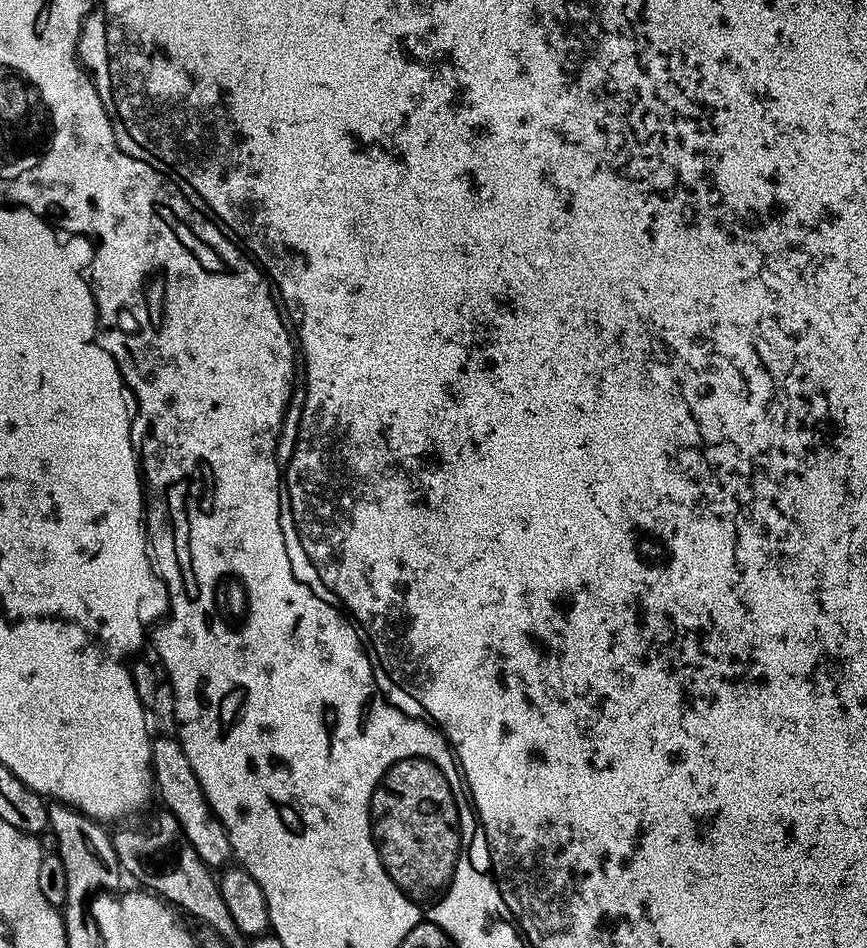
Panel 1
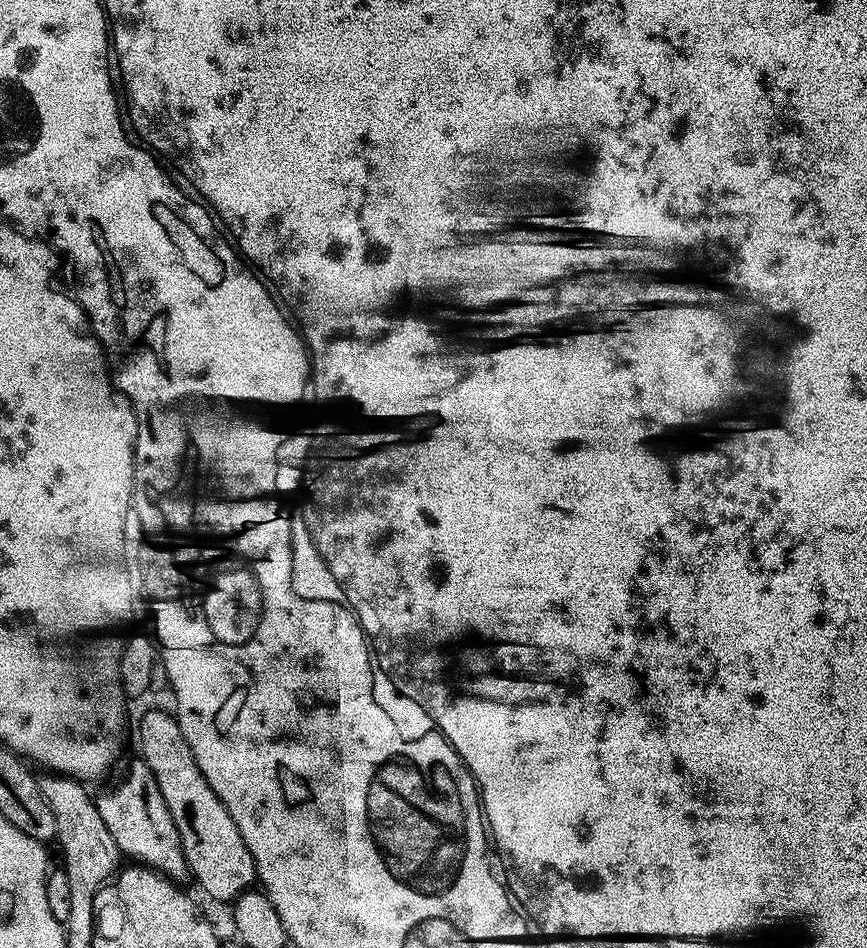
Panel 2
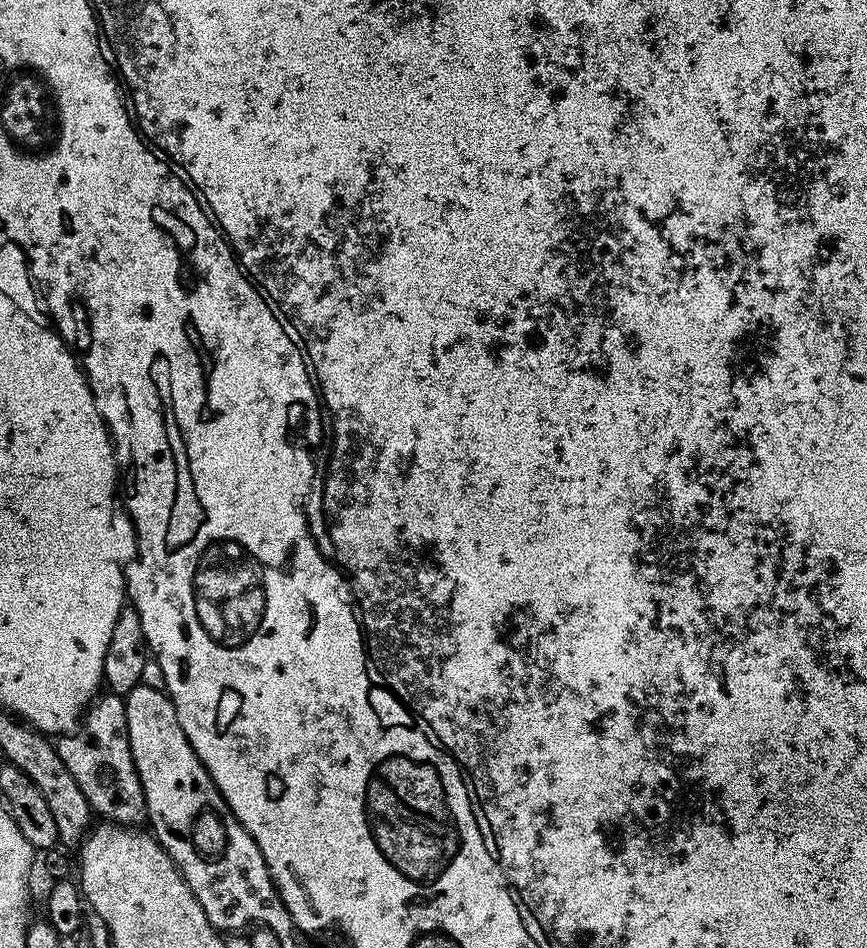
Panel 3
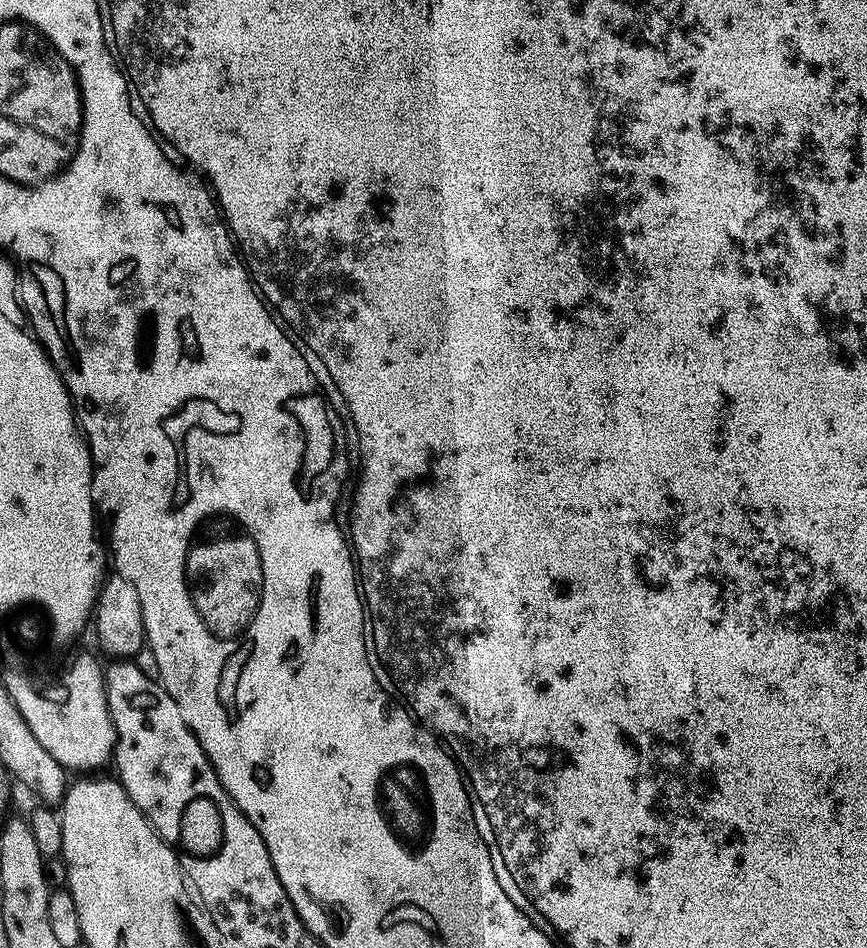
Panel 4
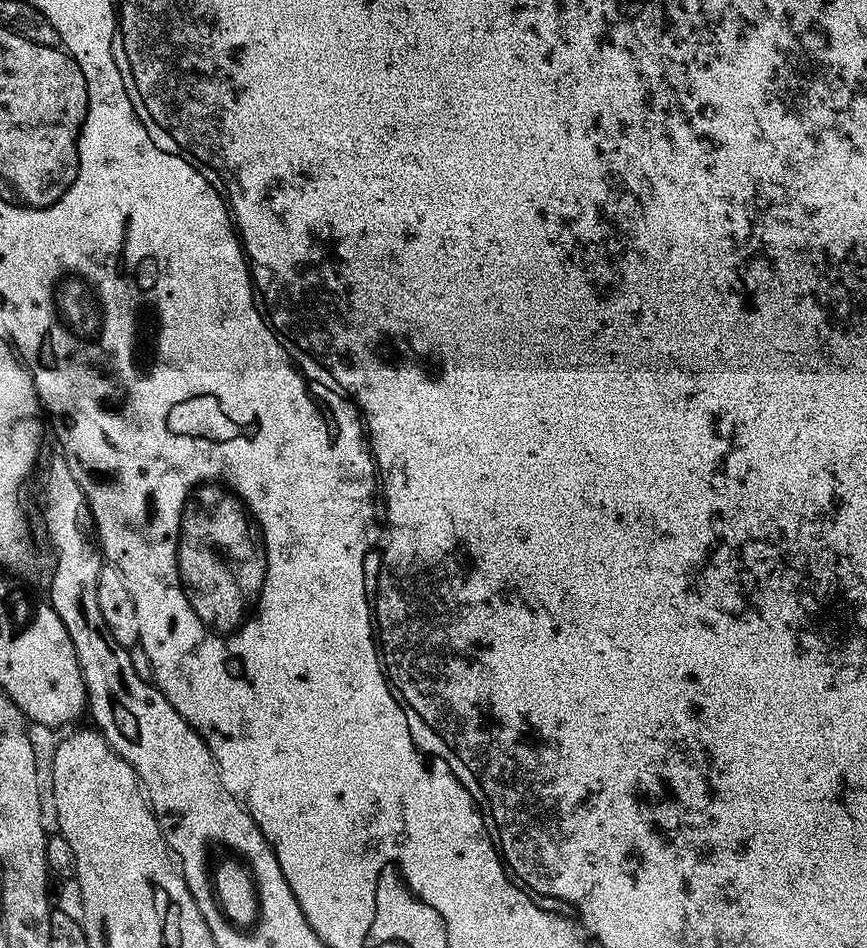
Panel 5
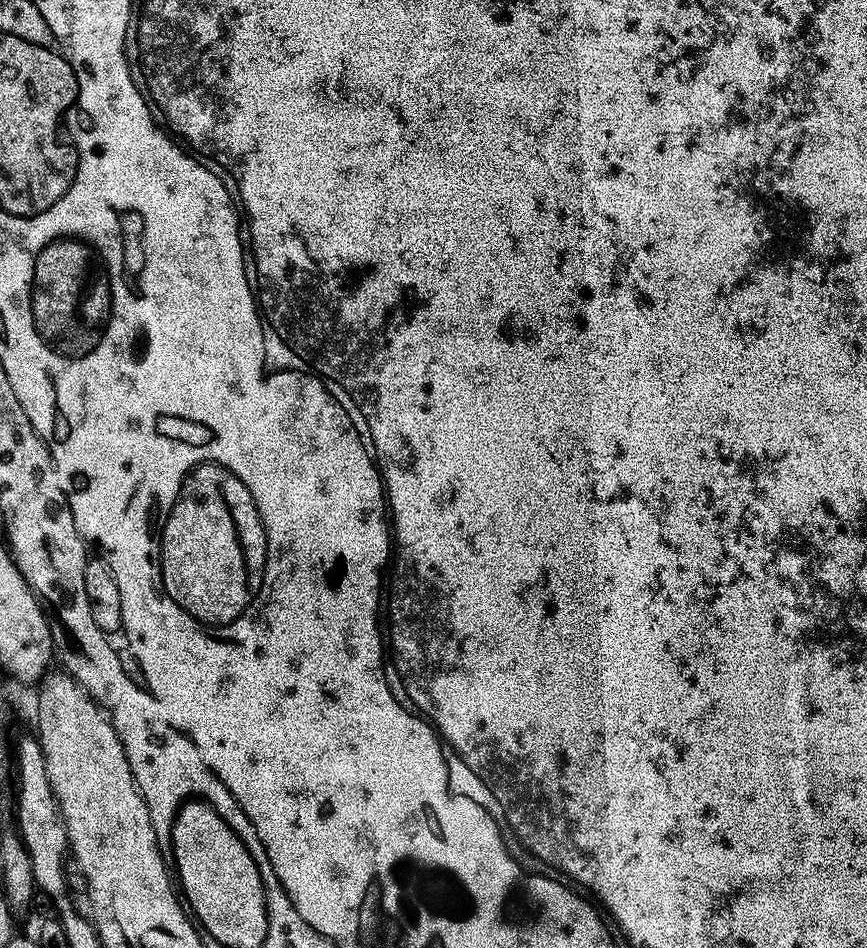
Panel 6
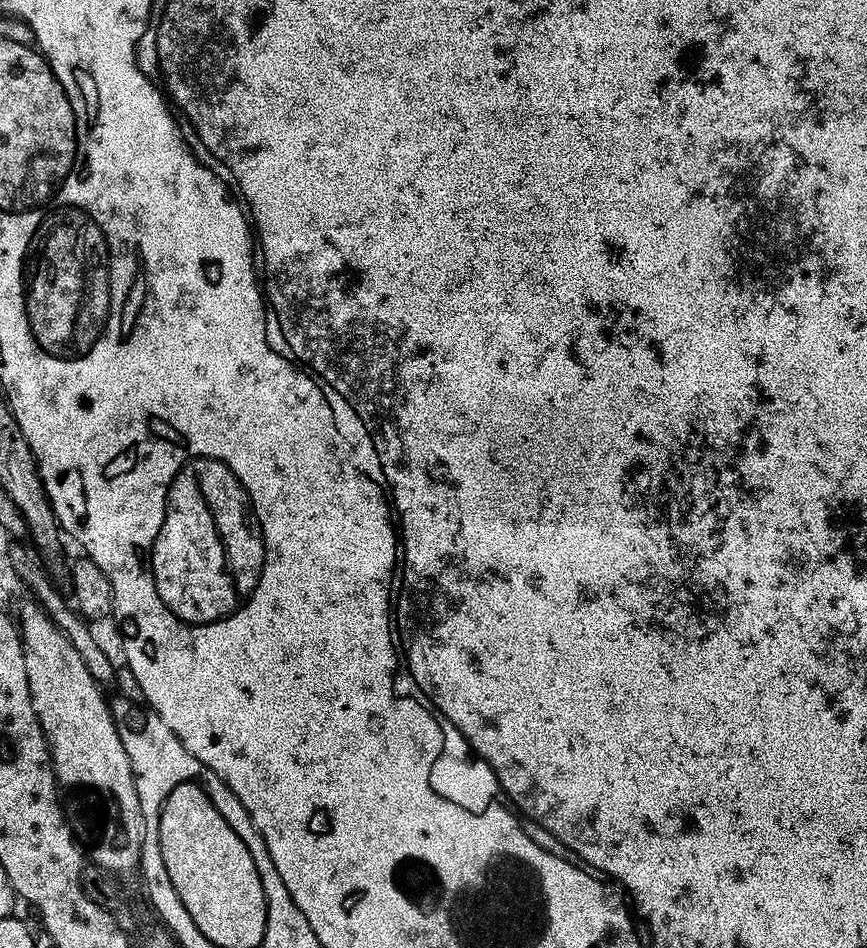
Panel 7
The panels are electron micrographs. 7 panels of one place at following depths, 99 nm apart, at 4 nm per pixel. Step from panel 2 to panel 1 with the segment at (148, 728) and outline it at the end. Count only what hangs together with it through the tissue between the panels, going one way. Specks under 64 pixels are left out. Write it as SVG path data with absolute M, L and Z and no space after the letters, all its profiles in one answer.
M157 739L153 743L152 771L156 774L159 799L160 796L164 799L164 804L168 807L165 809L176 817L184 832L184 837L188 839L190 846L194 846L198 858L202 858L202 862L206 862L206 866L210 869L223 869L229 863L227 860L231 861L234 856L230 846L230 838L226 834L222 822L208 805L206 794L194 774L194 766L190 766L190 758L186 758L184 747L180 745L179 739Z

